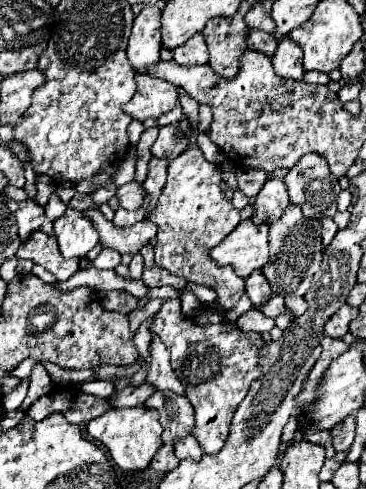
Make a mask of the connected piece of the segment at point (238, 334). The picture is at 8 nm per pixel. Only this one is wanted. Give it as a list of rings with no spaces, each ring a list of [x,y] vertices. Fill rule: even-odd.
[[[166,300],[160,308],[160,312],[154,316],[154,324],[150,326],[150,332],[160,336],[160,340],[166,344],[170,350],[170,364],[172,370],[176,372],[178,380],[186,388],[186,396],[194,406],[194,416],[196,416],[196,426],[194,426],[194,438],[202,446],[206,454],[216,454],[228,436],[228,428],[232,422],[232,416],[238,408],[238,404],[244,400],[252,380],[260,376],[258,364],[258,350],[264,344],[258,332],[242,332],[234,322],[220,322],[220,324],[210,324],[210,326],[198,326],[192,324],[190,318],[180,314],[180,302],[178,300]]]

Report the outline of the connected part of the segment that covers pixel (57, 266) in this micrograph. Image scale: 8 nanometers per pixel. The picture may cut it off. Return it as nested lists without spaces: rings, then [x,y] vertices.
[[[34,232],[26,242],[18,248],[18,258],[28,258],[34,264],[44,266],[48,272],[52,272],[58,280],[68,280],[78,272],[78,258],[64,260],[60,256],[58,244],[54,236],[46,236],[42,232]]]

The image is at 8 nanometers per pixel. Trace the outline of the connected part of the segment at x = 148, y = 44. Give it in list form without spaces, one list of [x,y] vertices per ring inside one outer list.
[[[144,6],[134,18],[126,56],[140,74],[160,62],[160,6]]]

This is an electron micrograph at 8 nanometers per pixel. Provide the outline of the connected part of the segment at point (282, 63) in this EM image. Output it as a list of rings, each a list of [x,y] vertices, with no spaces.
[[[284,38],[278,42],[278,50],[272,58],[272,66],[280,78],[292,78],[292,80],[304,78],[302,50],[290,38]]]

